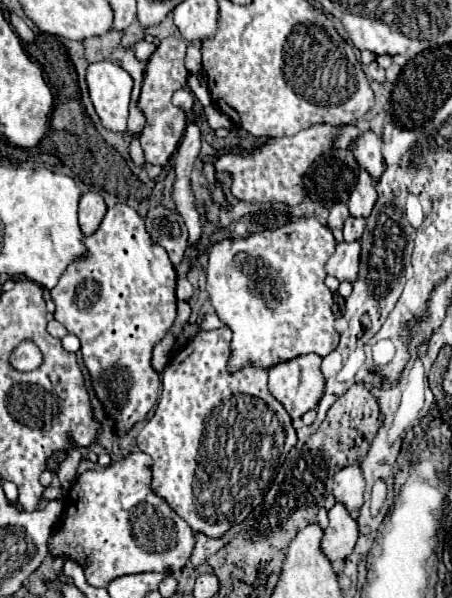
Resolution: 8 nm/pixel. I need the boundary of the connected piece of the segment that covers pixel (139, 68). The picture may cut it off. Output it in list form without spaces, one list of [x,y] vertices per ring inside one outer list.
[[[127,47],[123,59],[121,59],[121,67],[131,75],[134,86],[131,94],[131,101],[138,101],[141,92],[141,87],[143,85],[143,75],[145,75],[145,63],[137,61],[135,59],[135,51],[133,47]]]

